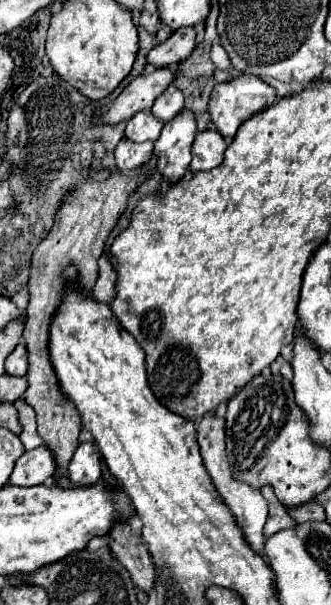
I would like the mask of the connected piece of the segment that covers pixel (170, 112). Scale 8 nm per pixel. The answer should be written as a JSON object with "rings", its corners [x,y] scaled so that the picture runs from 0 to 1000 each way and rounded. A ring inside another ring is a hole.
{"rings":[[[520,139],[502,145],[495,155],[477,159],[477,165],[459,175],[459,188],[483,198],[483,202],[514,202],[520,195],[532,195],[556,179],[550,169],[550,152],[538,152],[538,145]]]}

